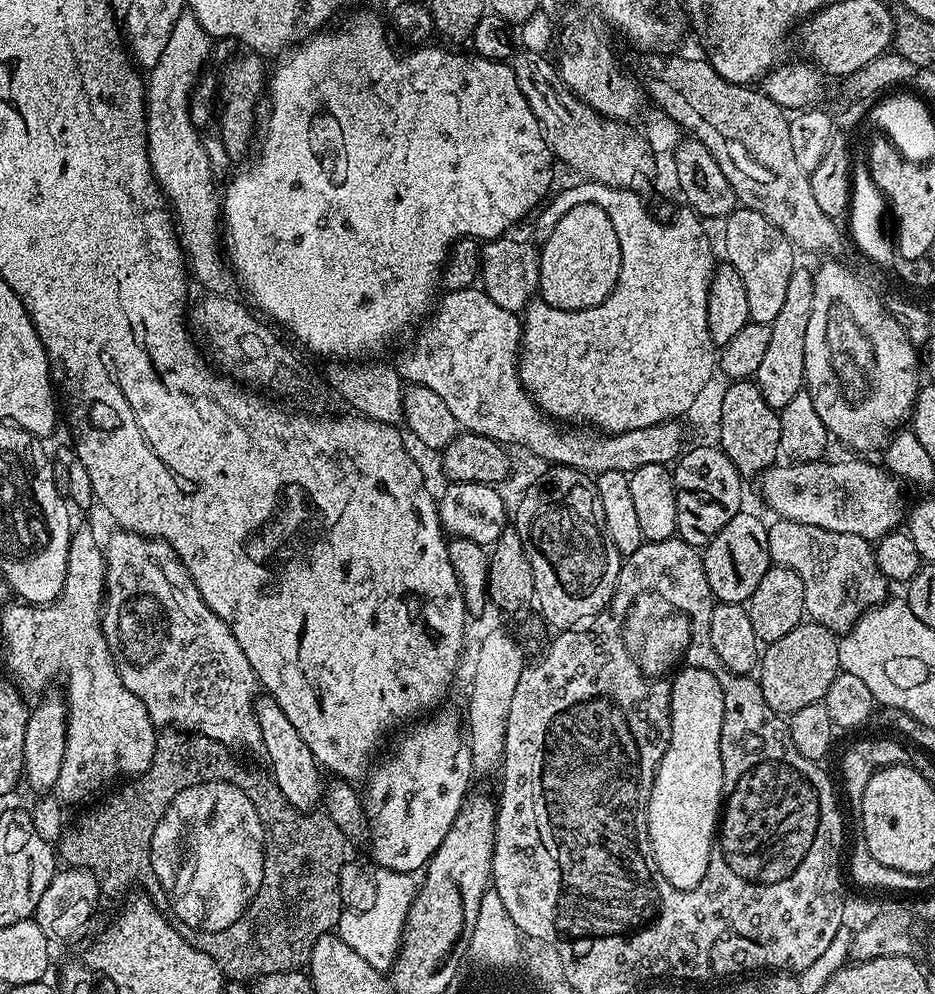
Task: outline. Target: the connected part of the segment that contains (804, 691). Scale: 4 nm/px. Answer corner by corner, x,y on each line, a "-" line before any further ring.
801,622
790,634
767,645
758,660
758,679
762,698
770,710
788,718
792,713
825,699
830,684
842,671
840,667
840,640
837,633
826,626

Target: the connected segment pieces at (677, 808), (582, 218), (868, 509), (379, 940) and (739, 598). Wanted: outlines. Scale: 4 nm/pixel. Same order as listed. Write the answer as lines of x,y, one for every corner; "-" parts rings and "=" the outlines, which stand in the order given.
700,666
682,669
670,685
671,737
666,754
656,768
647,806
648,837
658,862
659,872
677,891
693,889
705,877
714,851
726,785
724,763
721,758
722,722
725,720
725,694
721,677
=
579,203
558,220
539,251
538,294
554,309
577,312
600,305
613,292
621,273
621,243
604,208
=
828,458
807,460
804,464
780,462
767,468
759,477
760,492
764,500
776,511
781,520
802,522
806,526
822,526
822,530
834,530
838,534
858,534
858,538
875,542
886,534
897,531
906,516
904,492
901,481
885,470
879,463
867,464
867,459
836,460
831,464
=
384,870
379,874
381,876
374,880
370,910
366,913
341,911
338,935
359,957
370,962
370,966
374,966
384,974
391,969
396,953
400,949
401,936
404,933
408,911
415,900
418,880
411,872
=
742,510
714,534
714,538
702,549
706,582
710,582
713,597
721,604
744,604
758,582
766,575
766,570
773,567
768,541
768,524
760,521
754,513

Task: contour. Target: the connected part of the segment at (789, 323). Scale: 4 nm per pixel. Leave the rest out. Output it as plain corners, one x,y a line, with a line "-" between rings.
798,266
790,274
790,283
786,285
786,299
778,310
770,330
770,347
754,377
762,398
774,409
782,409
794,394
805,387
804,371
806,370
806,326
810,322
810,309
814,306
815,275
807,272
804,266

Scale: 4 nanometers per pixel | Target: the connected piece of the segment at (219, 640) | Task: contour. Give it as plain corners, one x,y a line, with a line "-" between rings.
116,530
113,533
113,536
106,540
104,548
108,578
102,603
102,627
106,642
110,646
110,654
114,658
118,674
122,678
122,686
126,686
126,690
130,690
130,694
134,694
134,698
138,698
142,702
142,706
146,706
152,723
156,725
157,729
179,730
195,734
197,737
205,736
205,741
219,744
225,749
237,748
240,752
259,753
263,749
264,743
262,742
262,730
258,726
256,717
258,681
246,654
242,654
242,646
238,646
238,638
234,638
234,634
230,634
230,626
226,626
226,622
222,622
222,618
218,618
218,614
214,614
214,610
210,610
210,606
206,606
198,586
194,586
191,574
186,570
186,566
180,561
175,550
172,549
172,545
167,544
165,540
156,540
152,536
139,536
137,532

